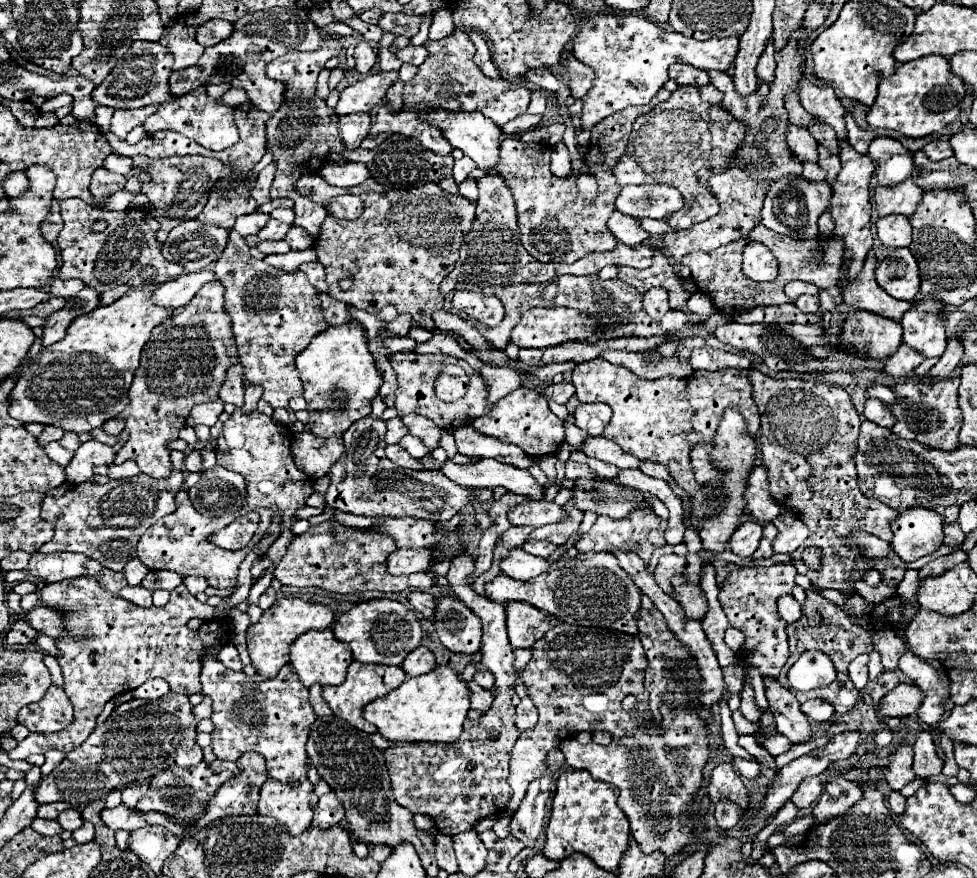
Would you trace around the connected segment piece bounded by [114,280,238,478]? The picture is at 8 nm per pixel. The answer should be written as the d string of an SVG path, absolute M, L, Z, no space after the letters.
M220 280L204 284L190 304L174 310L172 318L152 330L128 390L130 404L118 416L124 420L128 442L116 454L114 464L134 460L152 478L168 478L172 472L168 442L178 438L196 404L218 398L228 368L238 364L232 336L232 320L224 308L224 286Z

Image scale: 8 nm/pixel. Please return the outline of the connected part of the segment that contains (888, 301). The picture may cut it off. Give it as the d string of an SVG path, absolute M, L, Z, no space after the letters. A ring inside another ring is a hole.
M874 250L868 254L864 270L858 274L858 278L850 284L842 284L842 296L846 304L850 304L854 310L866 310L890 320L900 322L904 312L908 312L916 302L904 302L888 296L876 282L874 270L876 262L870 262L874 258Z

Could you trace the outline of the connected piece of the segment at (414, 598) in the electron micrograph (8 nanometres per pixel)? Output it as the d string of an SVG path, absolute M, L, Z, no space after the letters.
M410 592L408 594L408 602L424 616L424 618L432 618L432 612L434 612L434 596L432 594L424 594L424 592Z

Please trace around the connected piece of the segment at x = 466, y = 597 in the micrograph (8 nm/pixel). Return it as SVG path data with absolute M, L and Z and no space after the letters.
M464 552L460 556L456 556L452 560L450 572L448 572L448 582L452 586L452 592L464 600L464 604L482 620L482 644L480 644L480 654L482 654L482 664L494 674L496 678L496 698L494 704L490 708L488 714L484 714L478 720L466 720L462 736L452 742L452 744L392 744L382 752L386 758L386 768L390 772L390 780L392 780L392 790L396 796L396 802L404 808L408 808L410 812L418 812L418 814L428 814L438 832L454 836L466 830L472 830L474 824L480 818L486 816L498 816L500 812L504 812L506 802L512 794L510 784L506 782L508 778L508 760L510 760L510 752L512 746L516 742L516 736L520 736L520 730L516 728L516 710L510 702L512 694L514 694L514 682L516 682L516 670L512 666L514 662L514 654L508 642L508 634L506 634L506 614L504 614L504 604L496 604L492 600L488 600L484 594L476 594L472 584L468 584L468 576L474 574L474 560Z

